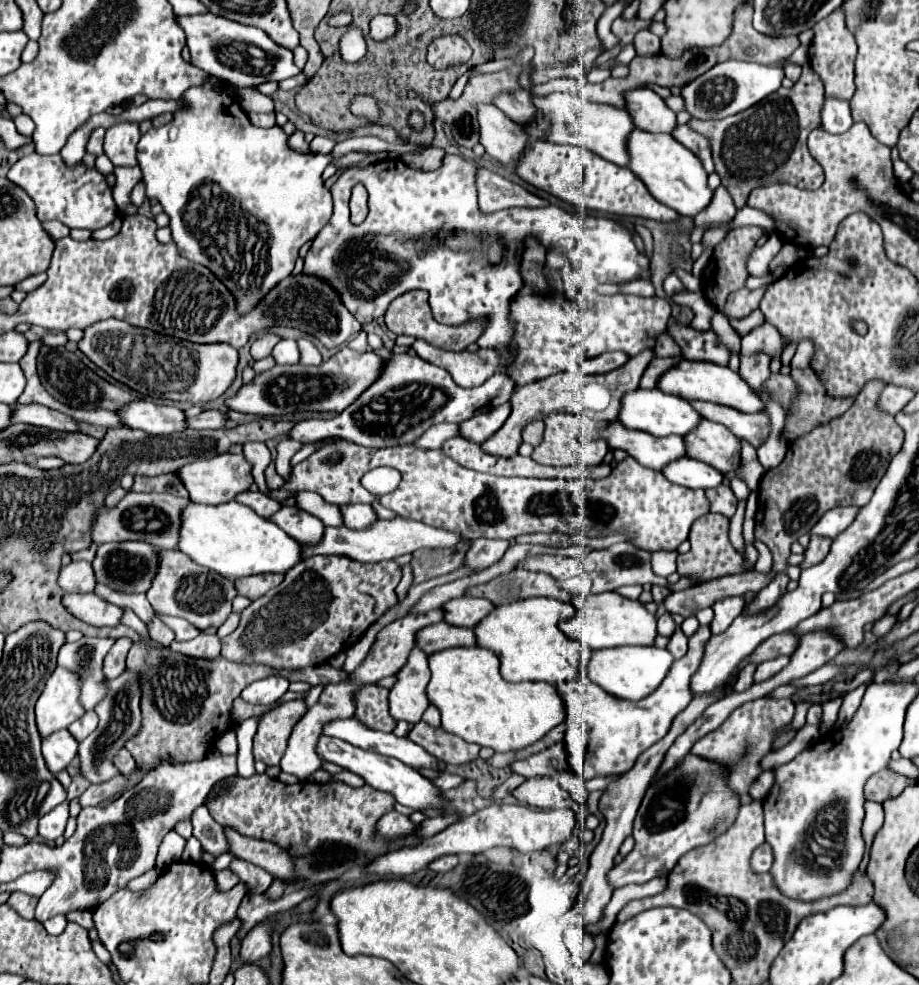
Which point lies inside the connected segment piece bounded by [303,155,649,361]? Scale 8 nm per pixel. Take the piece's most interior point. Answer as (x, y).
(408, 205)

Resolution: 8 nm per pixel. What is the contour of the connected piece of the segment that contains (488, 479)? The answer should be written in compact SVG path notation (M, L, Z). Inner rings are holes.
M349 441L323 445L293 467L291 479L281 489L269 491L267 495L283 503L299 491L315 491L327 503L335 505L373 503L375 497L361 487L361 477L379 465L391 465L403 477L393 493L381 497L383 507L403 519L453 531L467 541L479 537L515 539L517 535L537 531L571 535L577 529L589 537L625 533L641 549L675 551L687 539L693 521L709 513L709 499L703 489L673 485L659 471L639 465L633 457L617 463L605 479L525 479L469 471L449 459L441 449L429 451L415 445L365 449ZM327 453L343 453L343 459L331 465L327 463Z

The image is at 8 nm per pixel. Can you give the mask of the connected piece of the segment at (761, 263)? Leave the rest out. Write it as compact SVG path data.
M771 235L765 243L761 243L761 247L755 247L755 251L749 257L749 265L747 265L749 275L753 275L753 277L767 275L769 263L781 251L781 245L783 245L781 239L777 235Z

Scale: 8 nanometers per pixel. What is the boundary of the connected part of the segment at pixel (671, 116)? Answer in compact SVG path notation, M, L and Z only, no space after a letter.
M647 87L629 89L625 93L625 109L633 117L633 125L649 133L671 133L677 125L675 113Z

